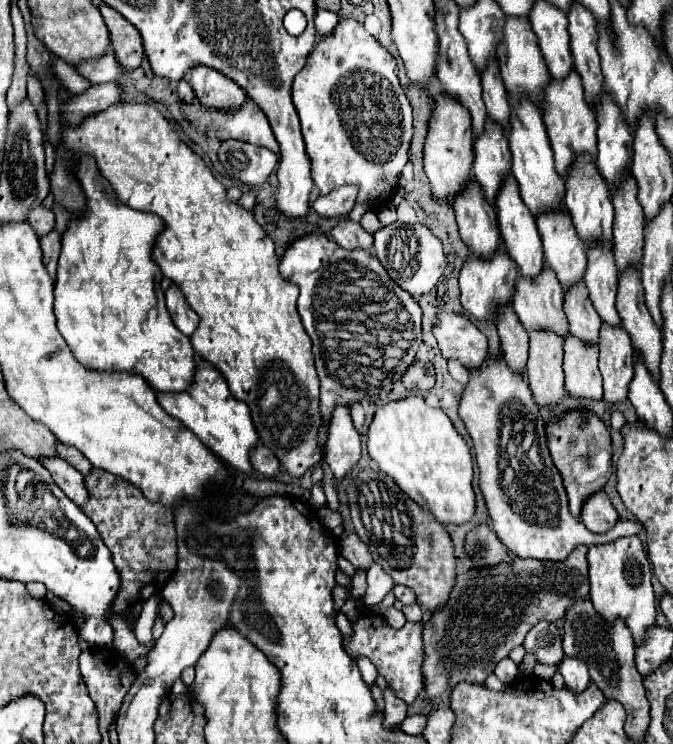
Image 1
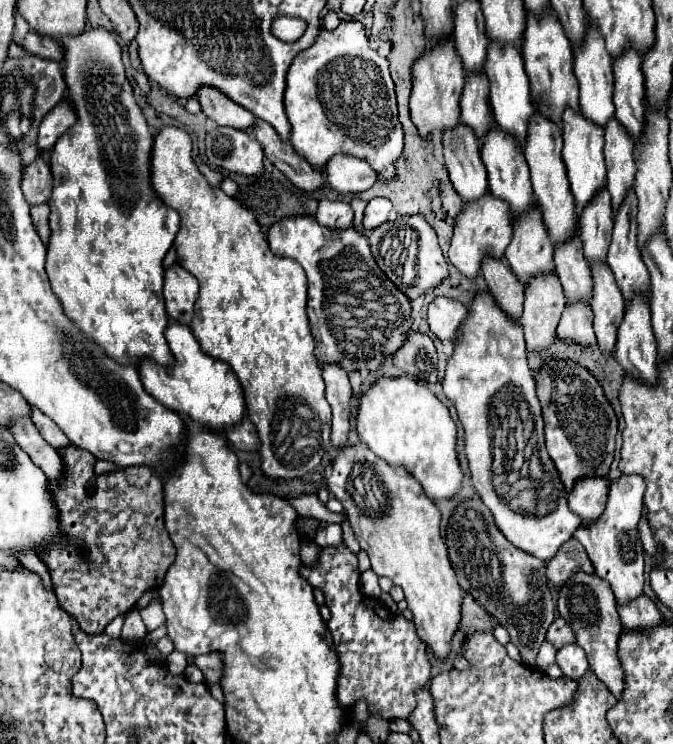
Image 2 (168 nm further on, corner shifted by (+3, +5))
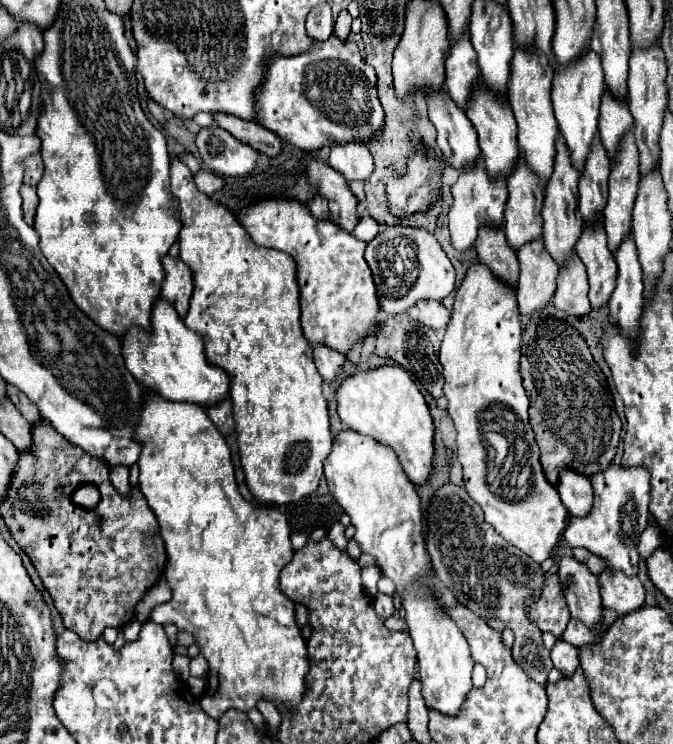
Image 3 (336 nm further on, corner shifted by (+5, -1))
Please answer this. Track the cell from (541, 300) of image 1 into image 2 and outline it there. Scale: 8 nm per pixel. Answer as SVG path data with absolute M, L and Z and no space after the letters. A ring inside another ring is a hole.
M538 208L528 210L514 222L514 236L506 250L506 260L518 282L524 282L524 286L538 274L554 272L554 248Z

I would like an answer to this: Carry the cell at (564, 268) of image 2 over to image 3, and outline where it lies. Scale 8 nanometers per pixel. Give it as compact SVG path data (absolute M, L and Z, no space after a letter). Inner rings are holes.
M560 134L556 136L556 164L552 170L552 176L544 188L544 208L542 208L542 220L544 220L544 244L548 252L554 256L558 264L562 264L574 250L576 240L582 234L582 220L578 212L578 172L572 168L572 162L568 160L568 152L564 152L564 140L560 140Z

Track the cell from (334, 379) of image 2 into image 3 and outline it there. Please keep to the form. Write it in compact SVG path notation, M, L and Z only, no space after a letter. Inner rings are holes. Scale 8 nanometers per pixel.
M314 344L314 362L326 384L330 384L330 380L336 378L344 360L346 356L342 352L336 352L334 348L328 348L326 344Z

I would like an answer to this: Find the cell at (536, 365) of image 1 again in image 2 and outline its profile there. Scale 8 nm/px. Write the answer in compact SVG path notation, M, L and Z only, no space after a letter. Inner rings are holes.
M556 274L534 276L526 286L522 328L528 352L548 350L556 342L556 326L566 308L566 298Z

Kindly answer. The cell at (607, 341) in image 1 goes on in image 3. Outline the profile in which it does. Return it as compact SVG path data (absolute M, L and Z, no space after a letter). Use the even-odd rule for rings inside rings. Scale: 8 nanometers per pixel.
M602 222L600 224L592 224L592 228L588 228L588 224L584 224L584 232L580 234L580 240L576 244L576 254L582 258L582 262L586 264L588 270L588 282L590 282L590 302L594 308L604 306L610 300L610 294L616 288L616 260L614 254L608 248L608 240L606 240L606 232Z

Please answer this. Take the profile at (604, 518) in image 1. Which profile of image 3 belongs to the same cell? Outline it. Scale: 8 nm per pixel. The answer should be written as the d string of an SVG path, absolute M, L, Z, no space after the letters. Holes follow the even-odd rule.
M560 468L560 480L556 486L562 504L572 516L586 516L592 508L592 486L586 476L572 472L572 468Z

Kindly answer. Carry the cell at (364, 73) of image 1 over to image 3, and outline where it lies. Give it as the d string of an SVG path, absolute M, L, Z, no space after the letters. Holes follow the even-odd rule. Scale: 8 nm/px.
M330 36L324 42L312 44L308 52L302 52L298 56L276 54L270 58L270 62L266 58L264 66L266 66L266 76L254 96L256 120L264 128L278 134L284 142L306 152L332 146L334 142L346 144L346 142L356 140L356 142L366 144L370 136L384 126L384 110L378 98L370 98L370 96L376 96L376 72L372 66L368 66L362 60L356 44L342 42L336 36Z

